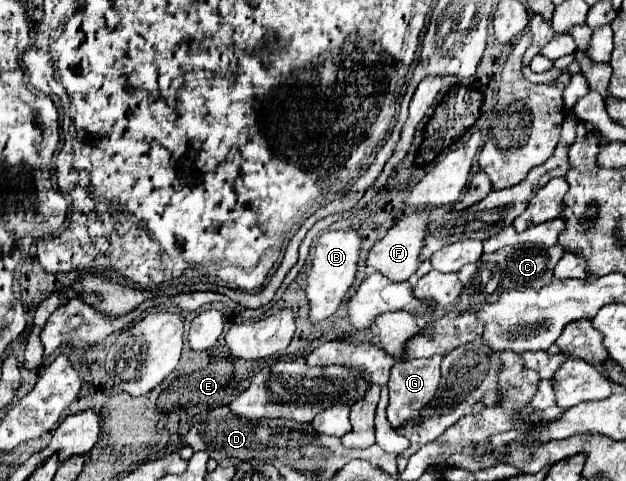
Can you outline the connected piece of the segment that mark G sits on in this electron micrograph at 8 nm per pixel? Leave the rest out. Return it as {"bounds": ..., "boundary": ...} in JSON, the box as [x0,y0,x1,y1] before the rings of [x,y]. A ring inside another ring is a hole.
{"bounds":[386,355,440,429],"boundary":[[[440,355],[428,357],[428,359],[416,359],[416,361],[402,361],[392,367],[392,375],[388,381],[390,389],[390,401],[386,407],[388,421],[394,429],[402,427],[404,423],[420,423],[420,411],[424,411],[430,401],[436,397],[436,389],[440,383]]]}

